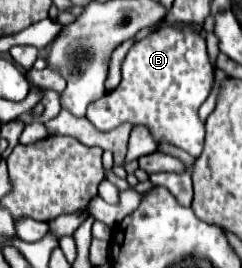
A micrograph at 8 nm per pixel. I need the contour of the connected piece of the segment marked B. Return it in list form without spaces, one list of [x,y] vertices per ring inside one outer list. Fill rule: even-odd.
[[[179,28],[155,30],[147,38],[139,40],[131,46],[131,50],[127,52],[123,66],[121,66],[119,86],[113,92],[107,92],[95,104],[91,104],[87,118],[95,124],[95,128],[99,128],[103,132],[109,132],[125,122],[129,122],[133,128],[145,126],[145,128],[149,128],[155,142],[175,144],[181,150],[185,150],[187,154],[191,154],[193,158],[197,158],[203,152],[203,138],[205,138],[205,128],[203,128],[203,122],[201,122],[197,110],[207,100],[207,96],[209,96],[207,90],[213,88],[213,82],[215,82],[213,74],[215,74],[215,70],[209,62],[205,40],[197,32],[191,32],[187,28],[185,30],[179,30]]]

